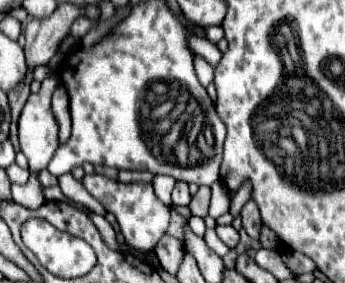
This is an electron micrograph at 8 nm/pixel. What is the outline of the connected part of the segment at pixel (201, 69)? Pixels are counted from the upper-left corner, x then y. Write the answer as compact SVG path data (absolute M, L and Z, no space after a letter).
M195 54L195 74L203 86L213 82L213 66L209 66L199 54Z

